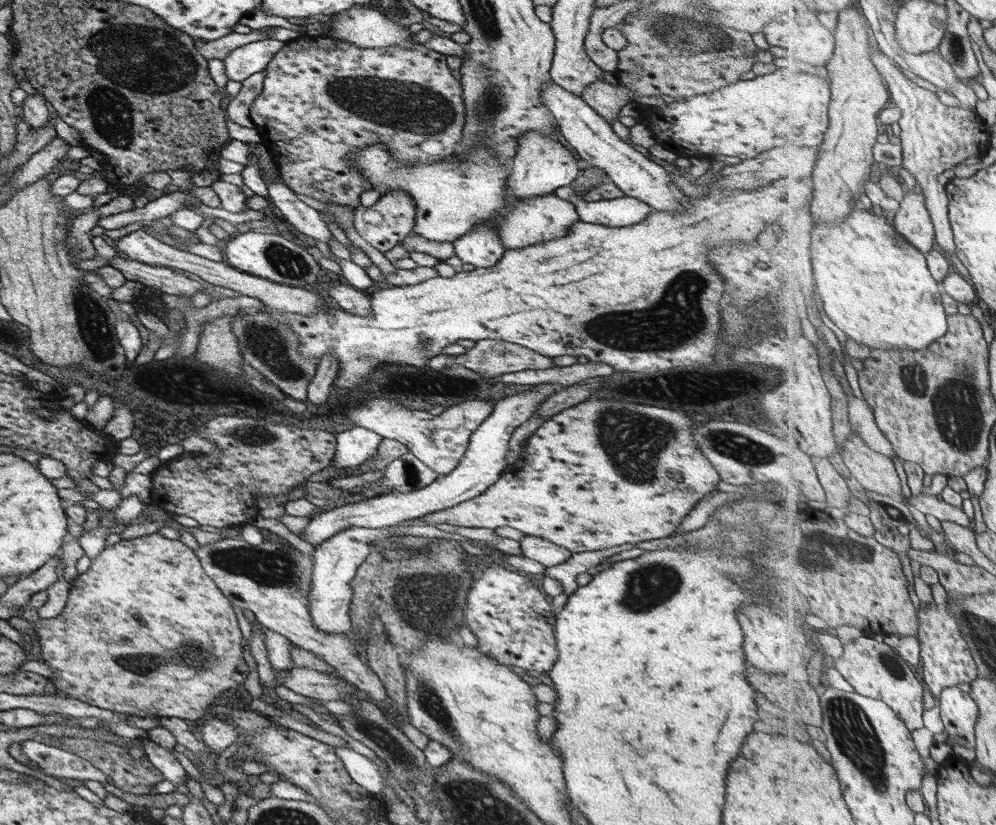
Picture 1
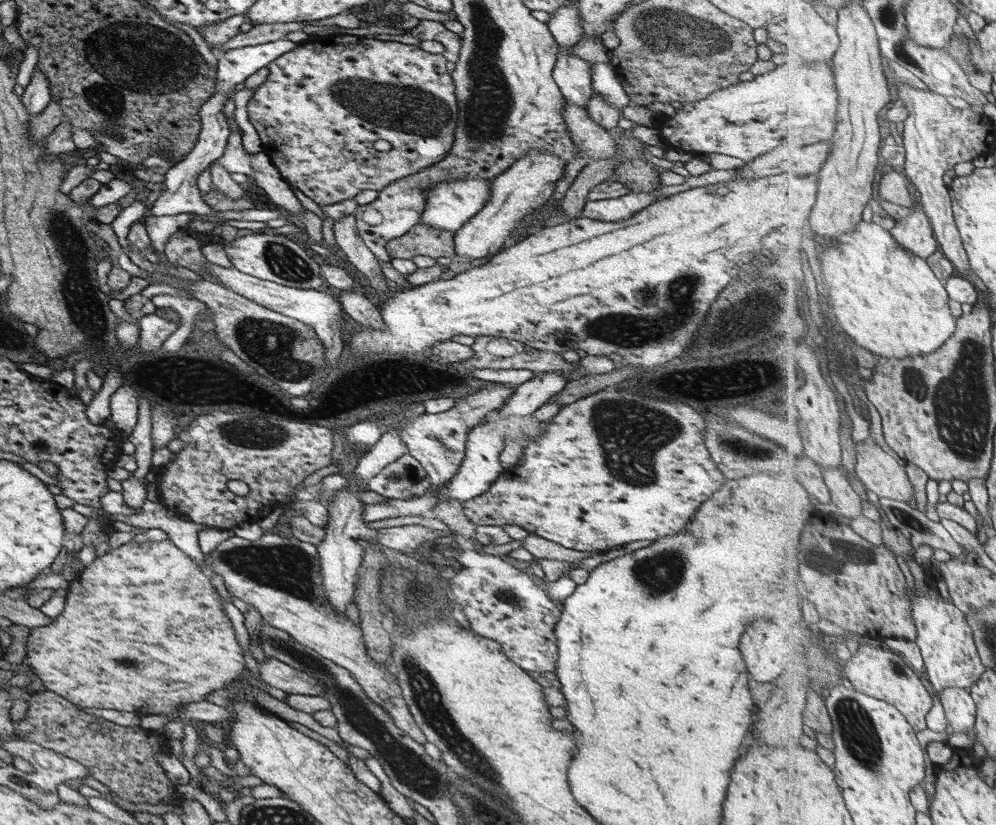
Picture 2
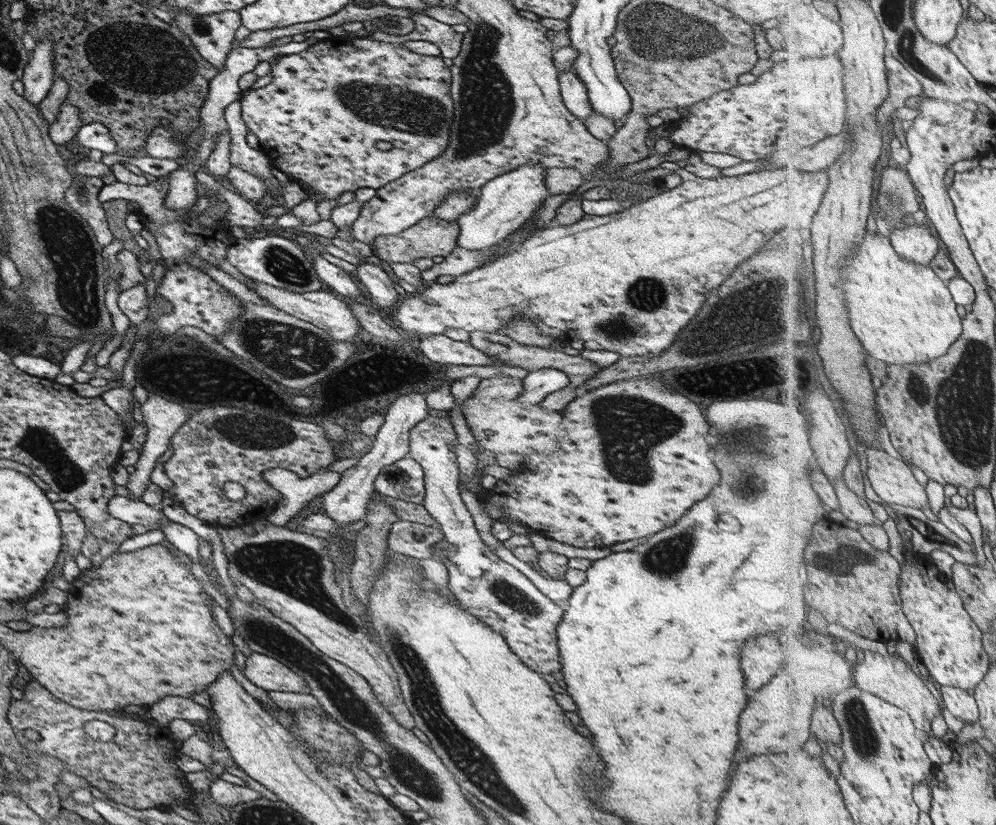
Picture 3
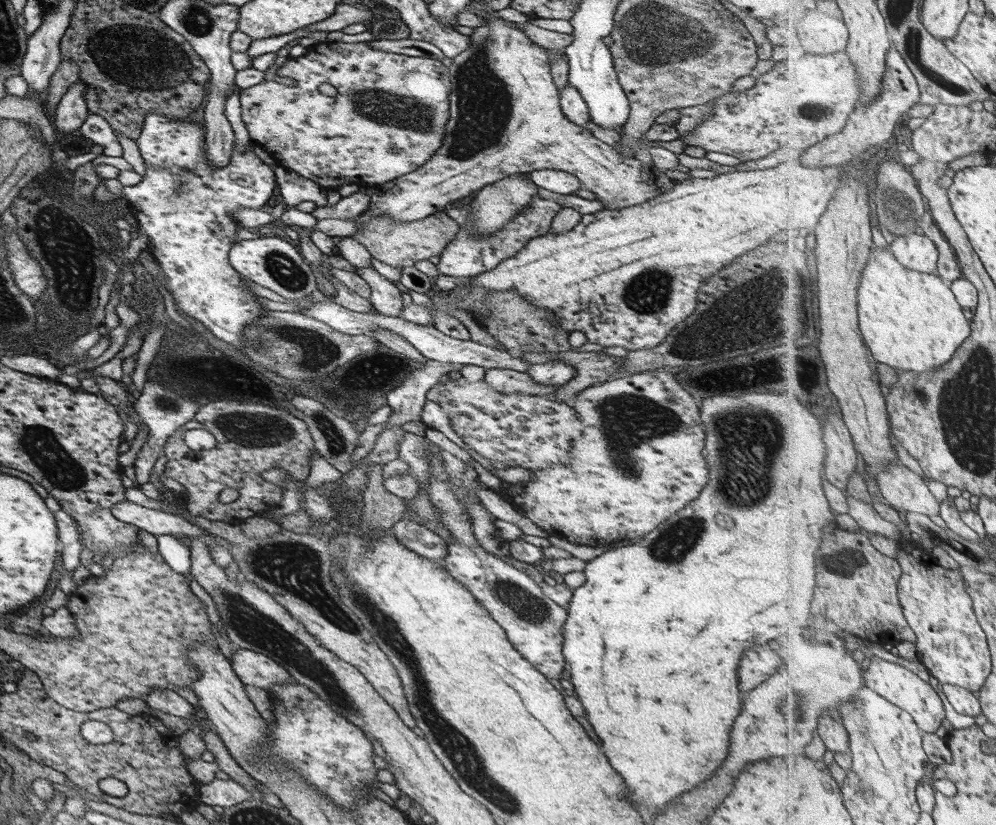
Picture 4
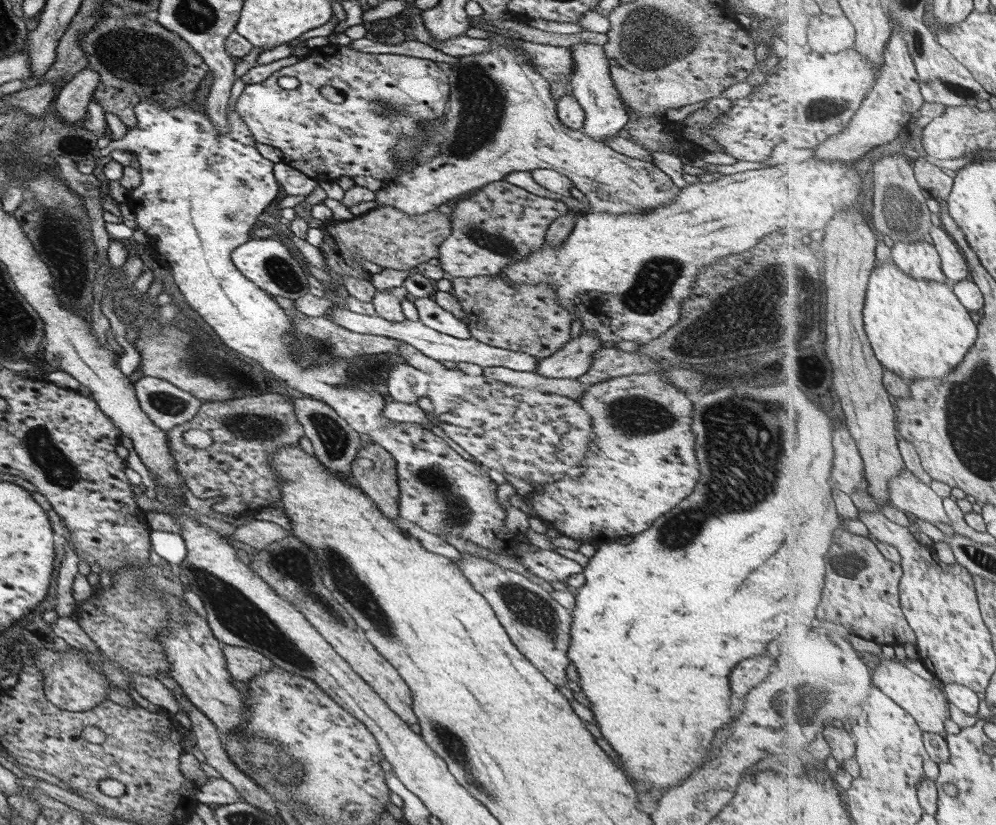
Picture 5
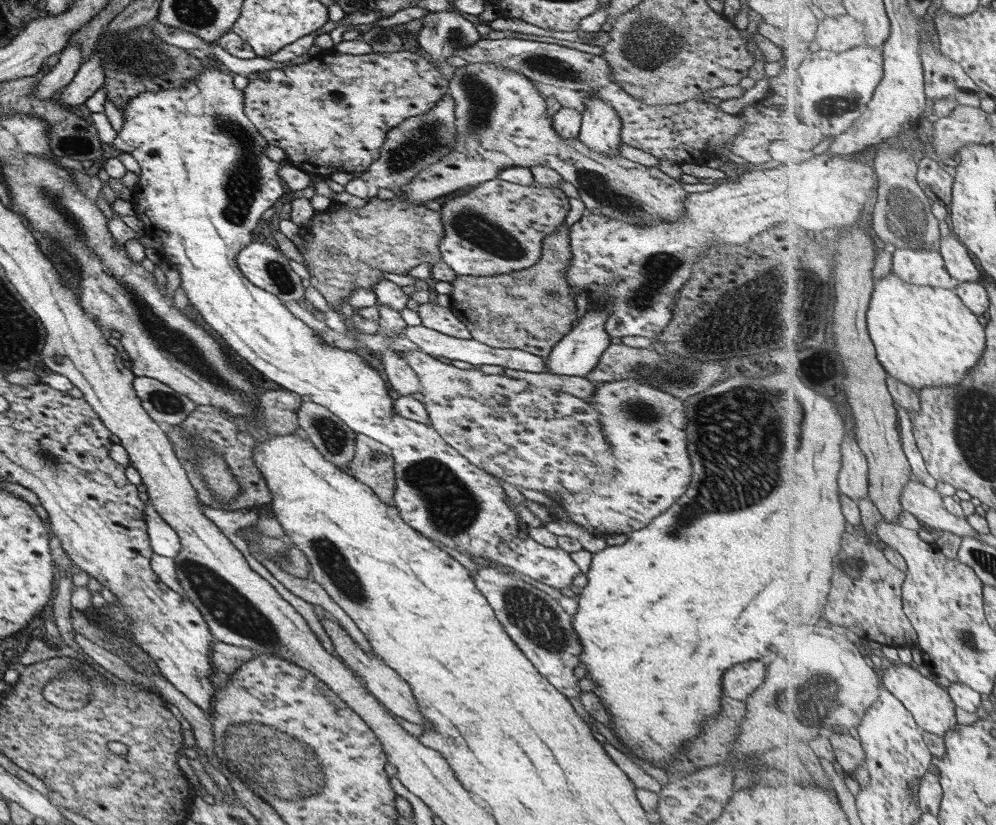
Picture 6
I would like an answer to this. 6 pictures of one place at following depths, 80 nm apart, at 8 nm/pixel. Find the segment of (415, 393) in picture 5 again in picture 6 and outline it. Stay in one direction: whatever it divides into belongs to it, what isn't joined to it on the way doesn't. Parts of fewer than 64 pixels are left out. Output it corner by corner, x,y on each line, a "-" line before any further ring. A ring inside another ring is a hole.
383,350
378,354
381,358
383,372
386,374
385,383
393,396
401,396
420,392
420,380
416,372
406,364
400,354

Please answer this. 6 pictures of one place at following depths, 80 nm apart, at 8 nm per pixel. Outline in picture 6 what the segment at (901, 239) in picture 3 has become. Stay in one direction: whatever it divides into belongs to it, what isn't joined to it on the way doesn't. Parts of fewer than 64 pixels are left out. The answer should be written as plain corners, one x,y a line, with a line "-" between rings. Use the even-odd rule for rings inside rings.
903,248
893,254
891,272
909,284
956,290
961,283
947,271
936,248
931,251

